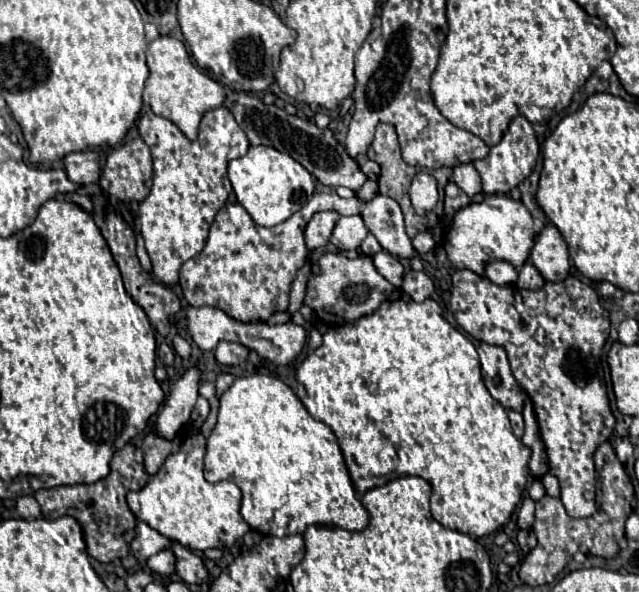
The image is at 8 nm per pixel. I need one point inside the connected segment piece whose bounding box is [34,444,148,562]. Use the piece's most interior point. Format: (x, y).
(109, 527)

